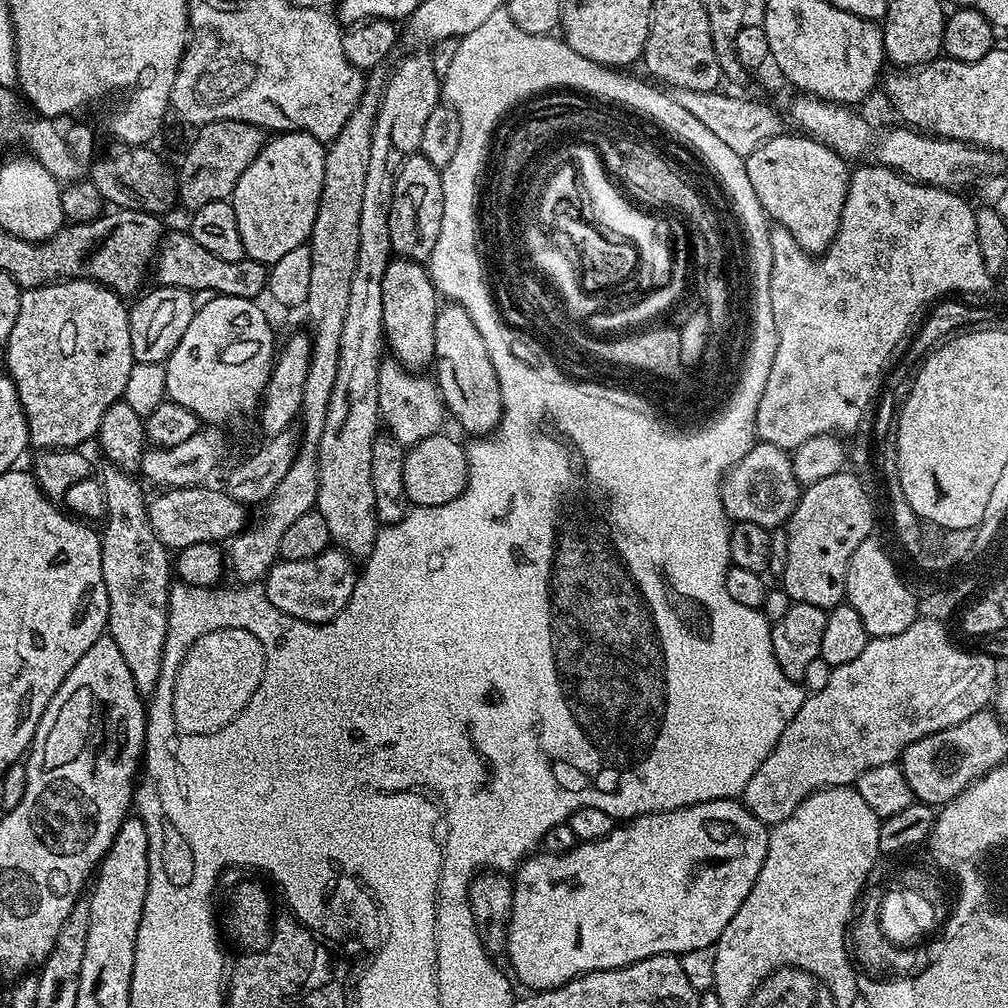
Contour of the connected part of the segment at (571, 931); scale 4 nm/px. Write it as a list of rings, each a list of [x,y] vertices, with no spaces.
[[[739,799],[711,800],[669,812],[636,816],[632,820],[617,823],[612,832],[606,834],[606,838],[577,843],[569,852],[556,854],[541,851],[539,854],[529,855],[516,869],[512,880],[512,913],[508,923],[506,953],[506,960],[512,963],[511,975],[517,981],[520,979],[528,987],[525,989],[533,993],[549,992],[551,988],[560,988],[574,978],[585,976],[587,972],[625,968],[651,956],[671,956],[699,948],[713,947],[722,930],[726,930],[726,922],[730,922],[730,918],[738,914],[738,906],[746,902],[746,894],[750,894],[758,878],[758,870],[762,870],[762,862],[766,862],[769,831],[769,825],[763,824],[749,808],[744,807]]]

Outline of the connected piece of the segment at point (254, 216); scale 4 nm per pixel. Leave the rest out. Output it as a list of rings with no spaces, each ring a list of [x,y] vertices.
[[[281,132],[265,139],[264,149],[246,166],[230,197],[247,259],[271,266],[290,250],[309,243],[324,185],[325,151],[321,141],[305,132]]]

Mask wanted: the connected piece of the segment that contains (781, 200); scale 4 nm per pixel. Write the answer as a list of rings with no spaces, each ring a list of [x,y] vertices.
[[[785,134],[770,138],[754,154],[746,157],[744,165],[746,174],[750,174],[750,182],[754,186],[754,194],[758,194],[758,202],[762,202],[764,214],[769,221],[785,228],[794,238],[794,242],[803,252],[822,254],[832,244],[842,218],[842,206],[848,193],[850,175],[849,161],[843,160],[838,153],[826,145],[803,134]]]

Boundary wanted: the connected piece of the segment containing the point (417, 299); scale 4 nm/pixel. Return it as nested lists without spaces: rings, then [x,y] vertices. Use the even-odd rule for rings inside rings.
[[[393,258],[382,278],[382,322],[384,338],[391,355],[403,366],[424,370],[436,359],[434,322],[438,311],[438,289],[432,283],[429,269],[419,260]]]

